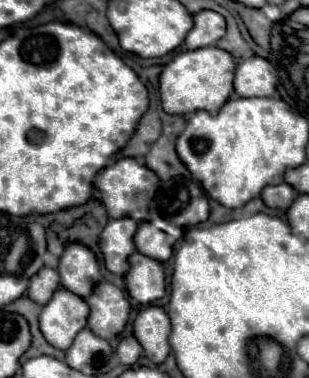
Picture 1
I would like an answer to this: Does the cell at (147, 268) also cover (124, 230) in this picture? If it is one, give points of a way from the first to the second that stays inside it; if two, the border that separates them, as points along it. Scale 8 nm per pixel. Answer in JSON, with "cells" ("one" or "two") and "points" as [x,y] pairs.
{"cells":"two","points":[[124,276],[127,274],[127,271],[129,270],[129,255],[132,255],[134,252],[136,252]]}

